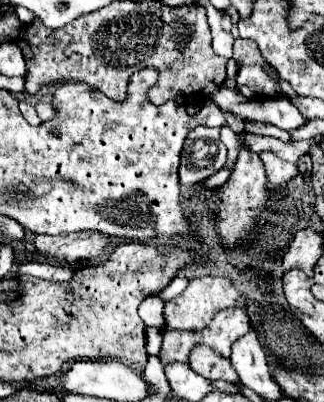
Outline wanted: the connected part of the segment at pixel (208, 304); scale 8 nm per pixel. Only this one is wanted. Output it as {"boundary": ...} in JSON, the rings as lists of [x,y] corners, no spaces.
{"boundary":[[[197,277],[189,283],[189,287],[175,299],[165,303],[165,329],[187,329],[197,331],[207,327],[213,315],[227,307],[245,307],[247,297],[233,287],[233,281],[227,277]]]}

